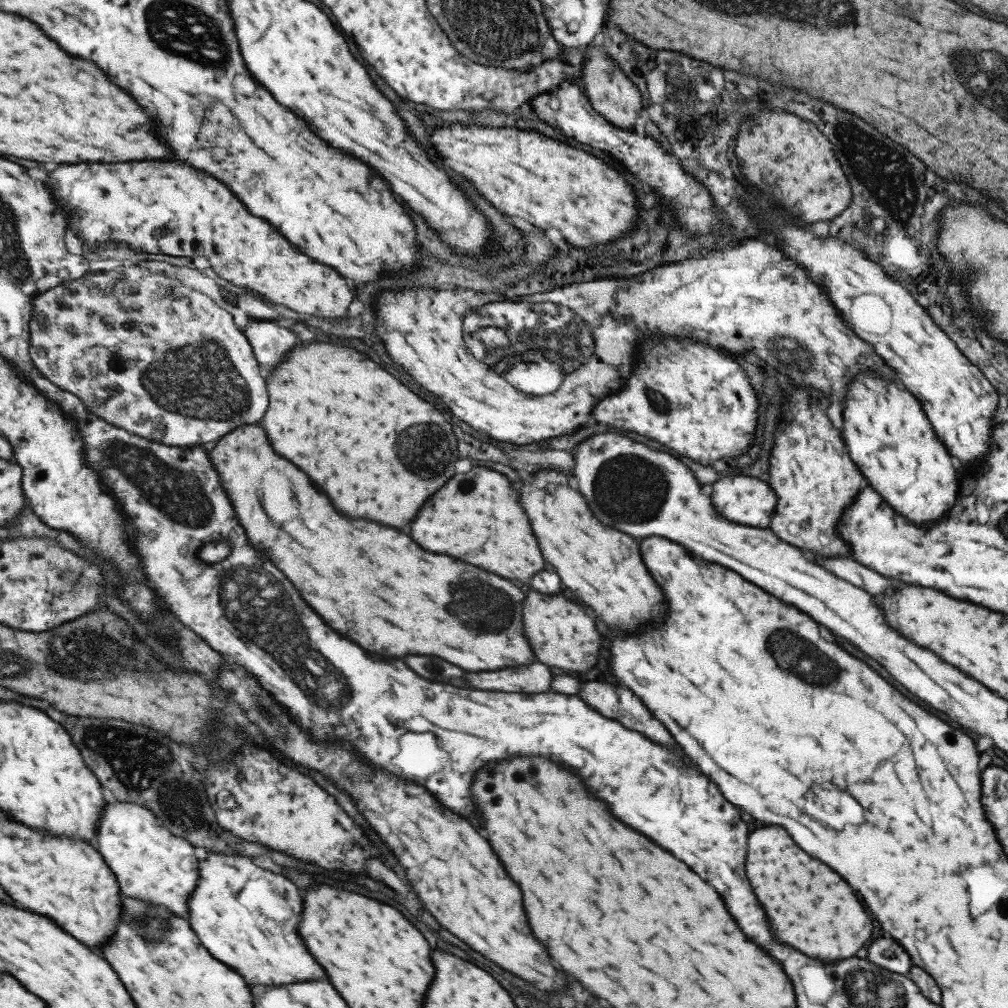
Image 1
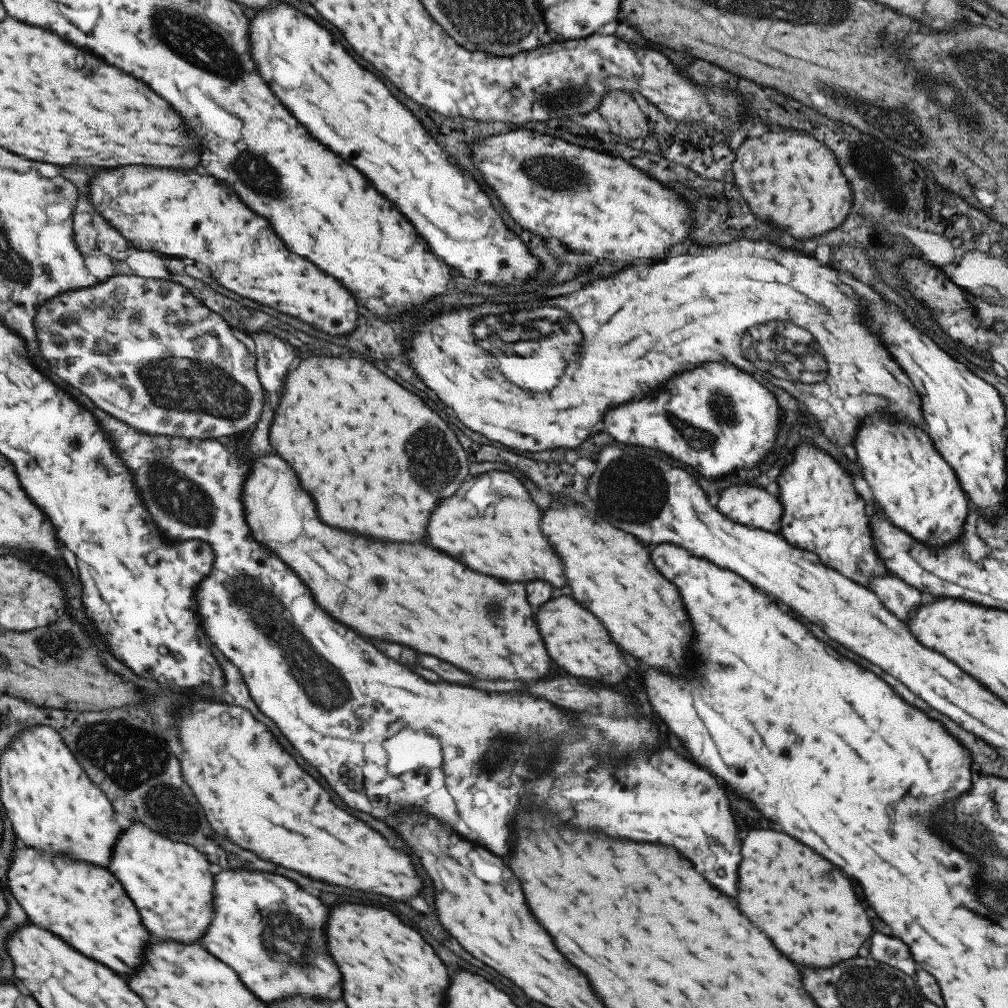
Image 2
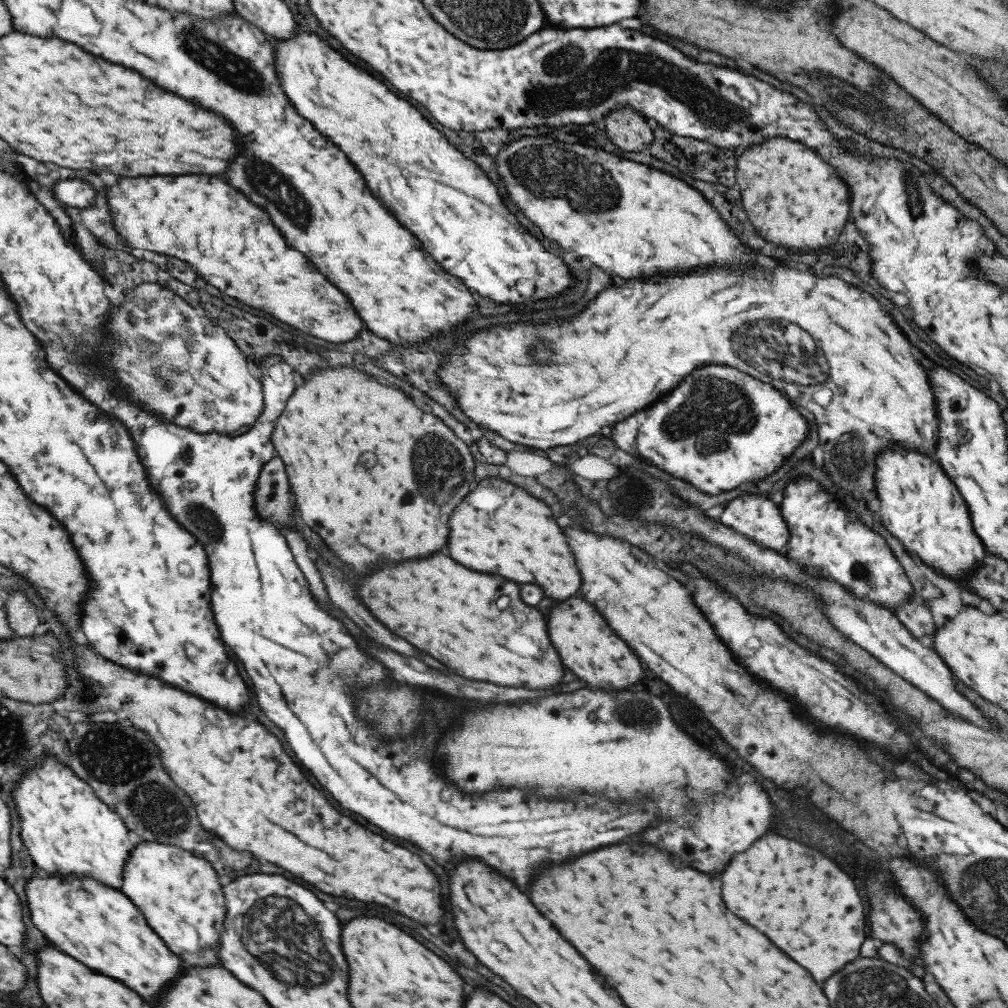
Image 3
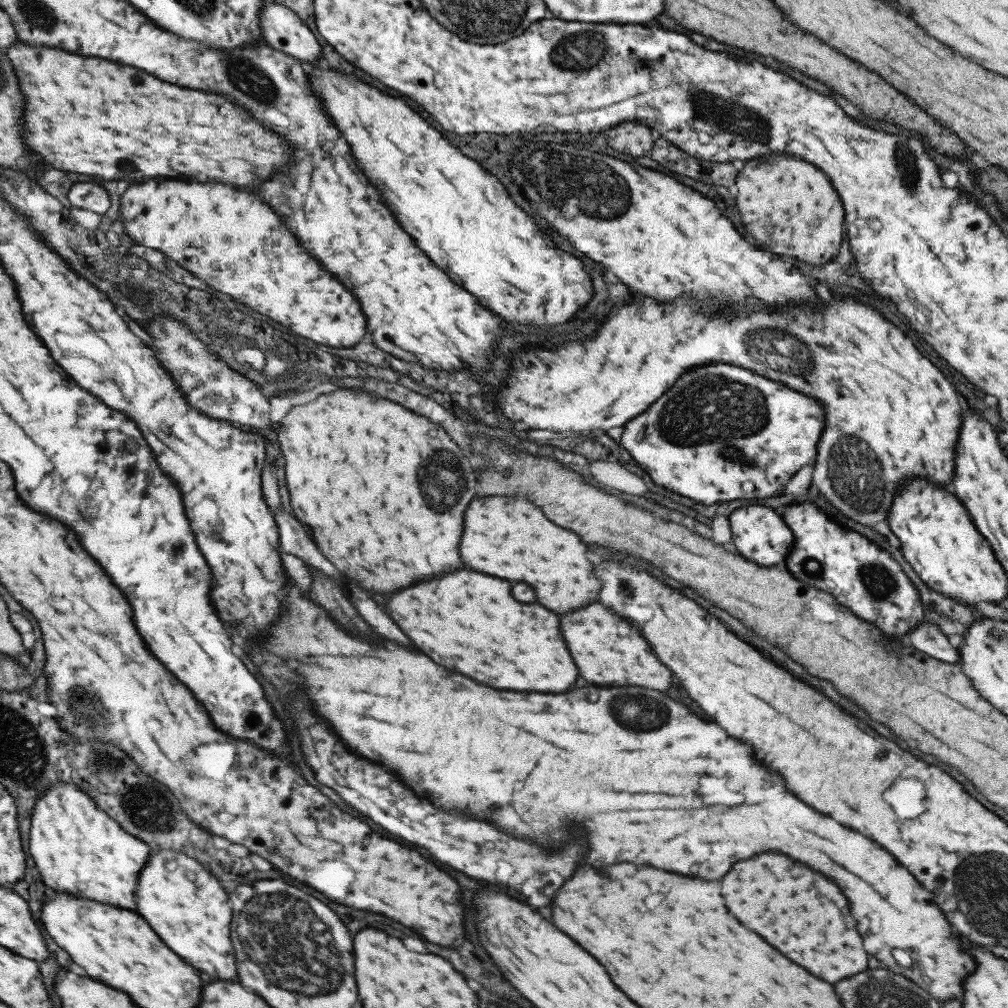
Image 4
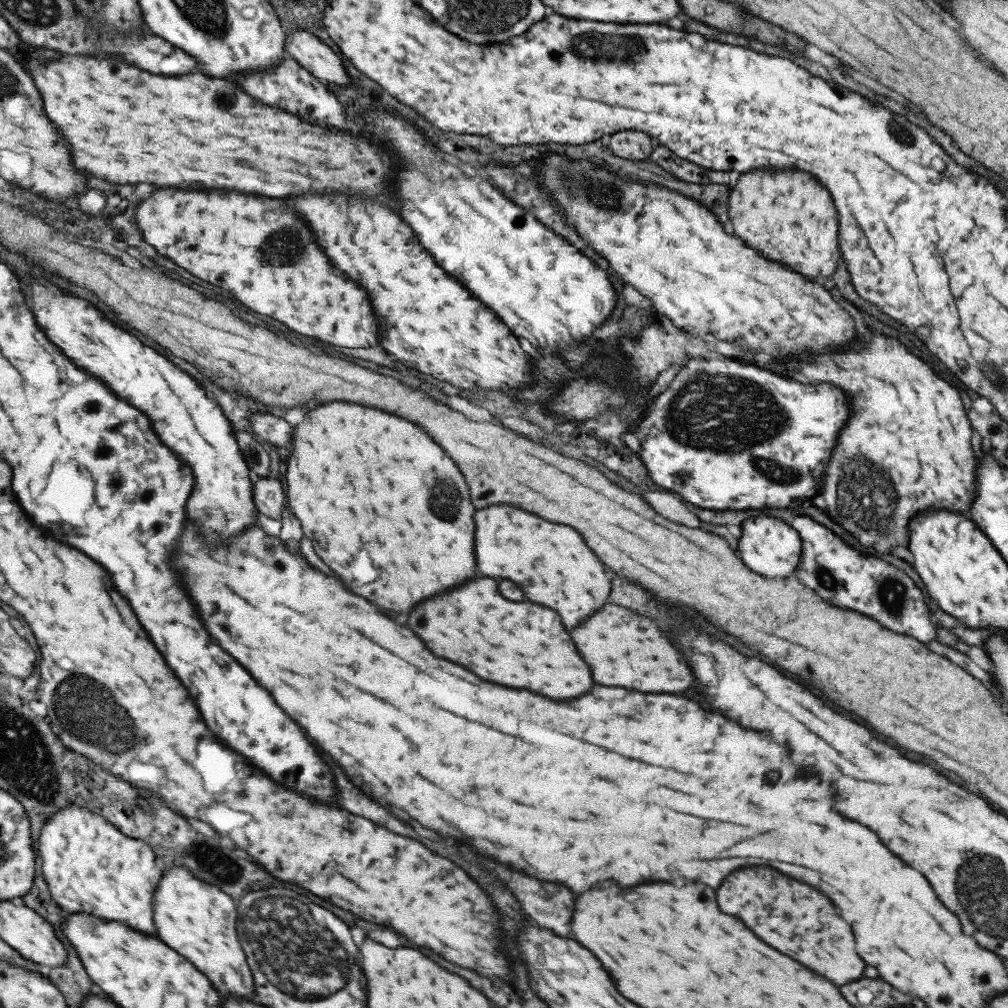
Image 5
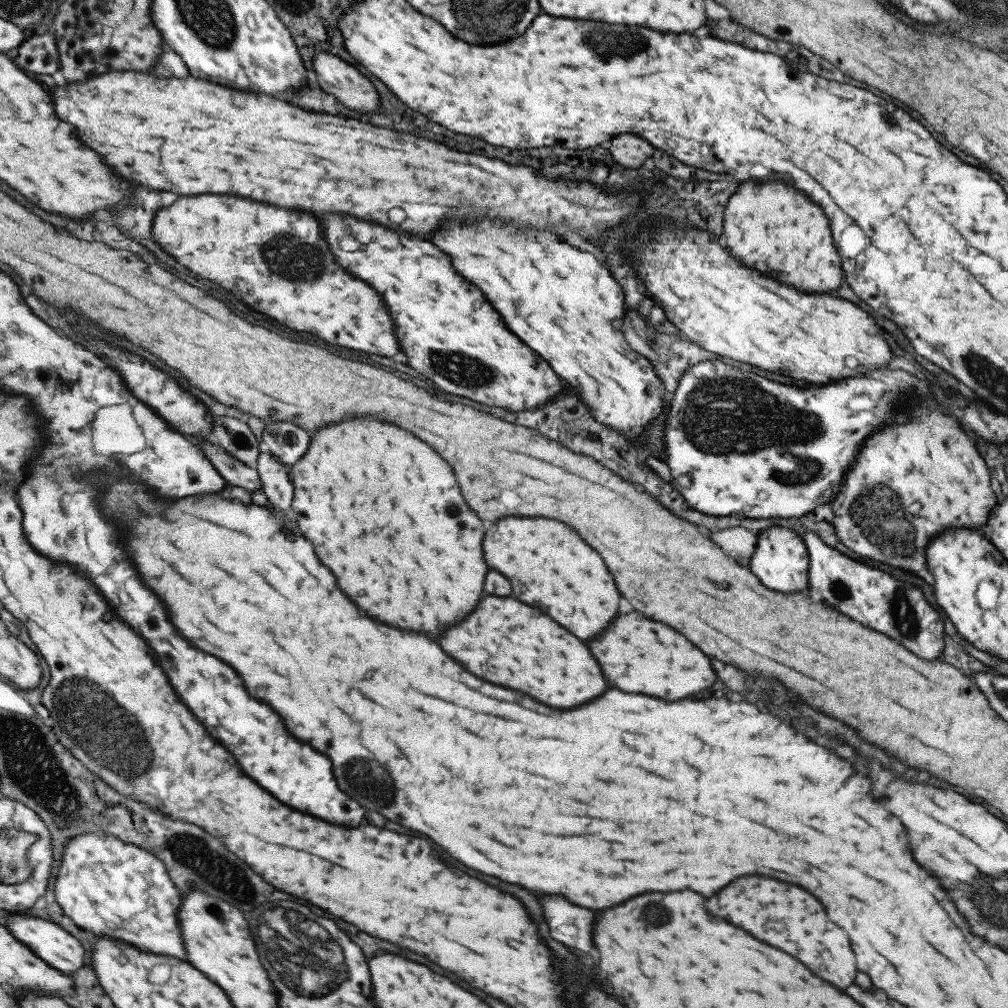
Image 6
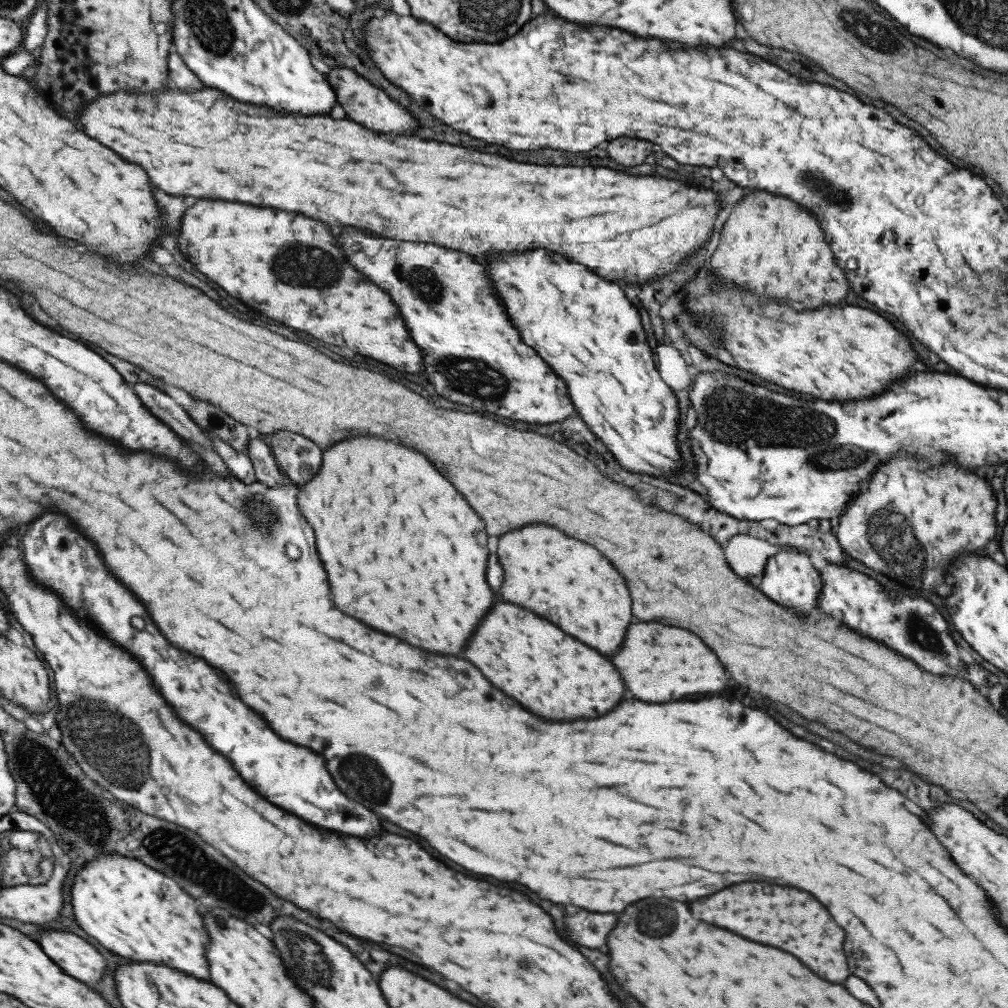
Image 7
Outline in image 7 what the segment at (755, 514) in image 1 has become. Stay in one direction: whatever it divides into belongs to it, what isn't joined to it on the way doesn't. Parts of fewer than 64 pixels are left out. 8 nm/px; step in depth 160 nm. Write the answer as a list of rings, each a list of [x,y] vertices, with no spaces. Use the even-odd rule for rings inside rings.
[[[781,546],[773,556],[767,559],[761,584],[759,584],[759,590],[769,600],[793,610],[795,614],[803,614],[803,616],[815,614],[821,587],[820,572],[811,565],[807,553],[791,546]]]

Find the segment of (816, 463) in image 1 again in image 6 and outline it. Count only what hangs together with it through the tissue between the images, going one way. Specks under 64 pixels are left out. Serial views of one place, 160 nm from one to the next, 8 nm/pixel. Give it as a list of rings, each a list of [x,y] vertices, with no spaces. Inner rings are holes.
[[[810,530],[804,532],[801,540],[809,557],[807,595],[811,600],[825,602],[851,620],[889,636],[923,660],[940,658],[945,640],[943,623],[919,588],[895,573],[879,571],[857,557],[841,554]]]

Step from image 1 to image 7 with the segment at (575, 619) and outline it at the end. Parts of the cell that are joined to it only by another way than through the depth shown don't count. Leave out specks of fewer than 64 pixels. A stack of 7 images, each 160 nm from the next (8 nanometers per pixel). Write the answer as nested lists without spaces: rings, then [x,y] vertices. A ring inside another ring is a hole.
[[[639,622],[629,624],[623,646],[611,658],[613,666],[623,678],[623,684],[633,698],[643,702],[667,702],[697,692],[723,690],[723,666],[715,654],[701,640],[681,628],[669,628],[663,624]]]

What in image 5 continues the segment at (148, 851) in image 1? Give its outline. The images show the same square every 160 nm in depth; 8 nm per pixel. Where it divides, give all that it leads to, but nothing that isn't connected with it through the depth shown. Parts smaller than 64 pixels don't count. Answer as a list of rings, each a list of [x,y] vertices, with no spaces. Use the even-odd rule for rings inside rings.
[[[186,866],[164,872],[158,888],[159,908],[155,910],[155,920],[159,920],[161,940],[177,952],[183,952],[187,960],[211,976],[215,988],[223,992],[223,998],[241,996],[251,1000],[255,996],[255,982],[237,936],[237,906],[233,898],[221,888],[195,878]]]

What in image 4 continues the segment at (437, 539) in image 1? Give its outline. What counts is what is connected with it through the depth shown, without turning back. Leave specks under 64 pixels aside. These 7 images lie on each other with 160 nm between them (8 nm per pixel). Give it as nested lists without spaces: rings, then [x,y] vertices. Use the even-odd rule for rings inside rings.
[[[487,496],[469,502],[463,518],[459,556],[471,570],[503,580],[527,582],[533,588],[537,602],[555,614],[586,606],[599,591],[599,580],[593,576],[593,566],[585,556],[585,544],[573,532],[551,524],[531,502],[521,502],[511,496]]]

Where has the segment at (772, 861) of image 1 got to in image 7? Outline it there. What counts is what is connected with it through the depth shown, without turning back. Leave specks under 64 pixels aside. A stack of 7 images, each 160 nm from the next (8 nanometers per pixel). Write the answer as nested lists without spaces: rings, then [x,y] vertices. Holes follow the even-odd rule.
[[[743,882],[691,902],[691,915],[708,924],[735,932],[747,940],[781,948],[828,982],[843,982],[849,976],[841,950],[843,930],[807,892],[765,882]]]

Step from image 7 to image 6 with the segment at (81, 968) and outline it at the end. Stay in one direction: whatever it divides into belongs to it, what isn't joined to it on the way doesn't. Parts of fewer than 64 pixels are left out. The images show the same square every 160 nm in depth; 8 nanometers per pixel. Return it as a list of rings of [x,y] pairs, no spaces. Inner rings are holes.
[[[16,913],[9,917],[4,925],[18,938],[22,940],[29,948],[32,948],[47,964],[58,968],[66,975],[74,974],[86,964],[85,956],[87,950],[83,942],[76,936],[73,936],[66,928],[59,926],[49,920],[43,920],[35,916],[24,913]]]

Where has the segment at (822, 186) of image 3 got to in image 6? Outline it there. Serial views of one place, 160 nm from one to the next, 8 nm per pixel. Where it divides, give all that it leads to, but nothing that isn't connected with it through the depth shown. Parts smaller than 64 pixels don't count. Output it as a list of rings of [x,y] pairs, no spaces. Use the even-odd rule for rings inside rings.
[[[745,182],[730,196],[723,212],[723,232],[718,236],[727,252],[747,269],[756,270],[781,284],[792,286],[801,292],[833,294],[842,283],[840,256],[832,244],[827,218],[821,208],[809,202],[801,192],[795,192],[783,184],[757,184]]]

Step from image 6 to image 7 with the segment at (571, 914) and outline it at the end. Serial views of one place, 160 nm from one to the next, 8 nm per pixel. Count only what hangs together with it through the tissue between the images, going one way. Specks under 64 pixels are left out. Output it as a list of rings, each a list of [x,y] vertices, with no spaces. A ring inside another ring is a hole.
[[[585,912],[565,918],[567,936],[587,948],[597,948],[605,944],[607,932],[615,926],[615,914],[595,914]]]

